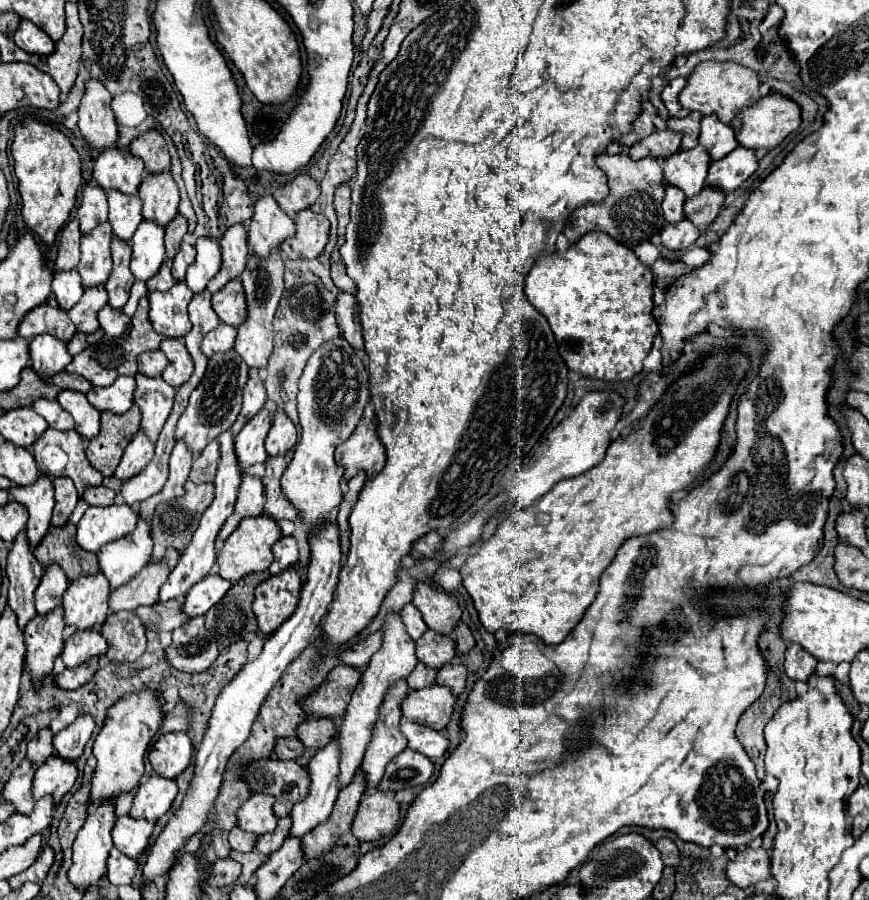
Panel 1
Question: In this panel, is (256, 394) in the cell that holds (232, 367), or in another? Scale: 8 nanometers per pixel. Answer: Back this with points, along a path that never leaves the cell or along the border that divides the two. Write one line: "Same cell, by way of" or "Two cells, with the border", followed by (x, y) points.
Two cells, with the border (231, 429), (242, 408), (243, 392), (245, 392), (249, 381), (249, 368)

